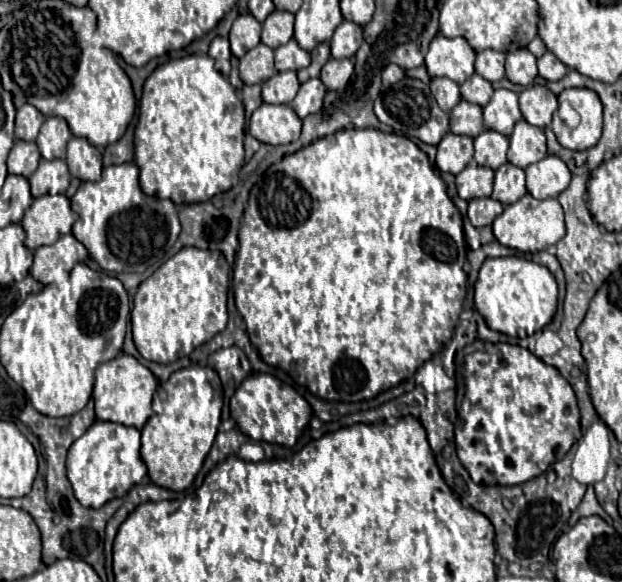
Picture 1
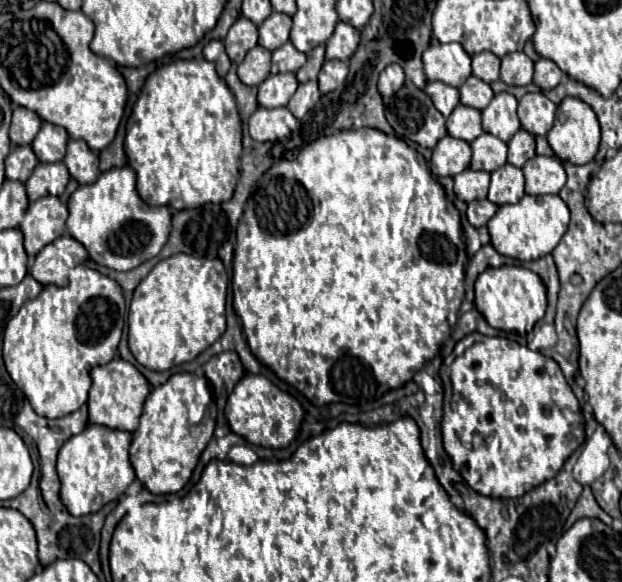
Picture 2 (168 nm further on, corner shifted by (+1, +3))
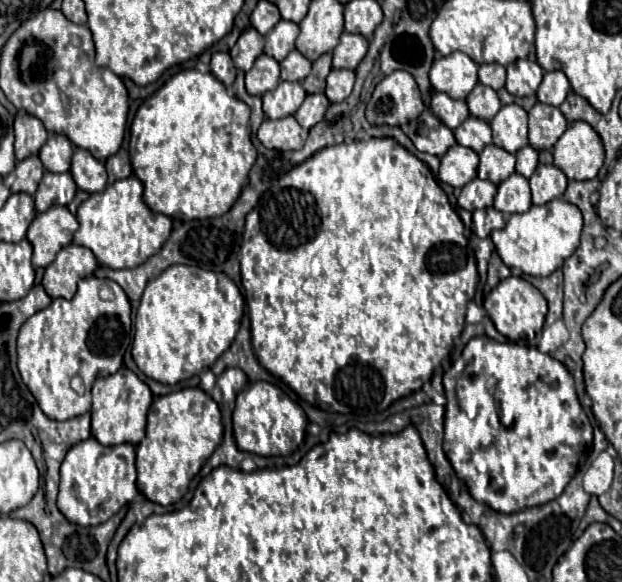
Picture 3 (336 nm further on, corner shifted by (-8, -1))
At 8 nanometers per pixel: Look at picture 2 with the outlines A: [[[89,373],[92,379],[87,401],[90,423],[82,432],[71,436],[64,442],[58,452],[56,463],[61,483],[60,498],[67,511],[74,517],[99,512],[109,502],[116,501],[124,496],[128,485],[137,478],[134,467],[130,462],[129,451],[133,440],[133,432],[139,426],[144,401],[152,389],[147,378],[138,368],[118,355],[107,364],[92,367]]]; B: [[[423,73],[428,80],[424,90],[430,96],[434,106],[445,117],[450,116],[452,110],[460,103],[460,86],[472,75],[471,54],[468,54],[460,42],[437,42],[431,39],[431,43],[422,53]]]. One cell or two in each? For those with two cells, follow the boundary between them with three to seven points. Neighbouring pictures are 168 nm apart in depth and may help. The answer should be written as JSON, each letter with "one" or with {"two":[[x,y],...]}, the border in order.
{"A":{"two":[[90,423],[126,429],[132,433]]},"B":{"two":[[428,81],[444,81],[458,89]]}}

